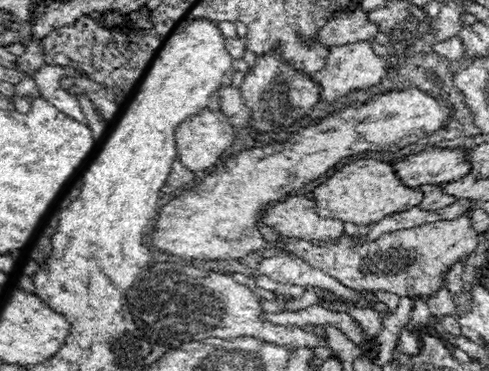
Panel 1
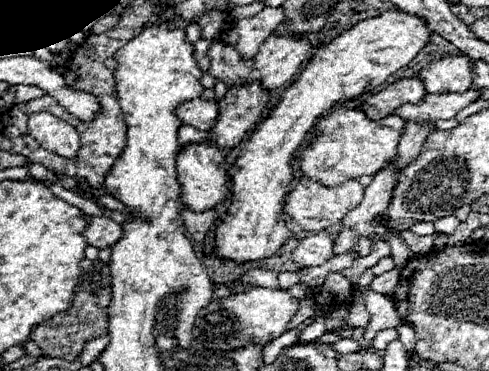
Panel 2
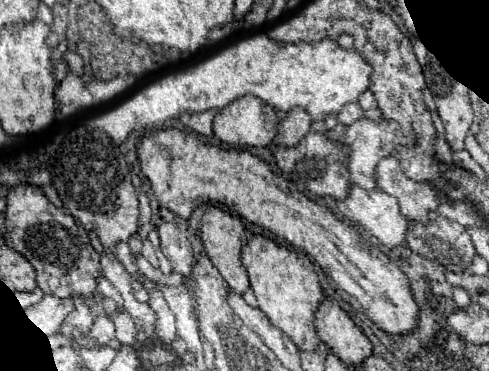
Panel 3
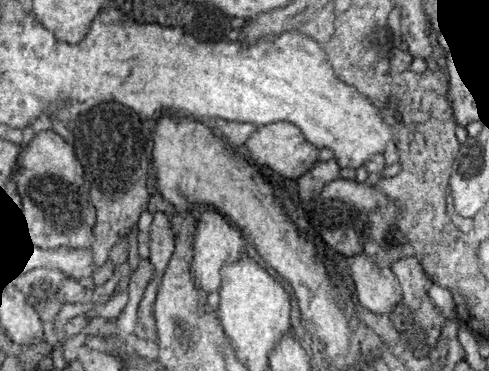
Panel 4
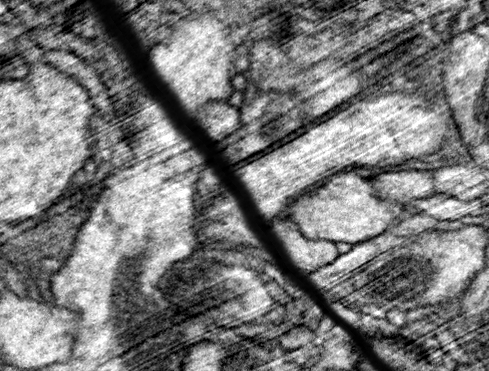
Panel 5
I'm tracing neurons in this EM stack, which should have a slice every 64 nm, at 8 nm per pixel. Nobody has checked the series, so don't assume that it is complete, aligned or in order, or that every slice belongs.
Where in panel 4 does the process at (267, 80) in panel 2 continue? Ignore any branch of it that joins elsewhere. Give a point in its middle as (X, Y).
(377, 290)

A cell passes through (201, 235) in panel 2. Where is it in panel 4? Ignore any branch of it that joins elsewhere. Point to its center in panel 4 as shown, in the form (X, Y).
(238, 132)

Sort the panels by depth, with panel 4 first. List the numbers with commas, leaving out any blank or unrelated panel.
4, 1, 3, 5, 2

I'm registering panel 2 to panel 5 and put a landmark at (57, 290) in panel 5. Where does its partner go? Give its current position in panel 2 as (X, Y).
(111, 368)

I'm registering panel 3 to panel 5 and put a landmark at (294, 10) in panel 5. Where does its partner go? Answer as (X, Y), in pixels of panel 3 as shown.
(424, 147)

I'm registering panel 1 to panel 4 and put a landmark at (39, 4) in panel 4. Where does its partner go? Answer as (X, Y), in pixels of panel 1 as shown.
(27, 355)

